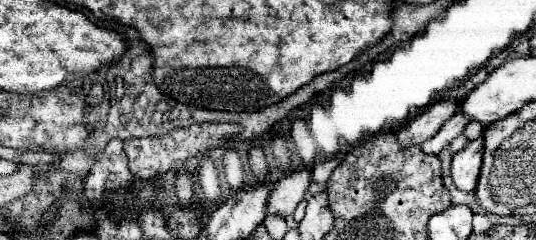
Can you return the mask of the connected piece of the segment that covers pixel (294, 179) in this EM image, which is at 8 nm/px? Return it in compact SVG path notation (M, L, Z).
M299 169L285 173L275 185L275 191L269 197L269 213L279 213L281 217L293 215L295 207L305 199L305 193L311 185L311 169Z

